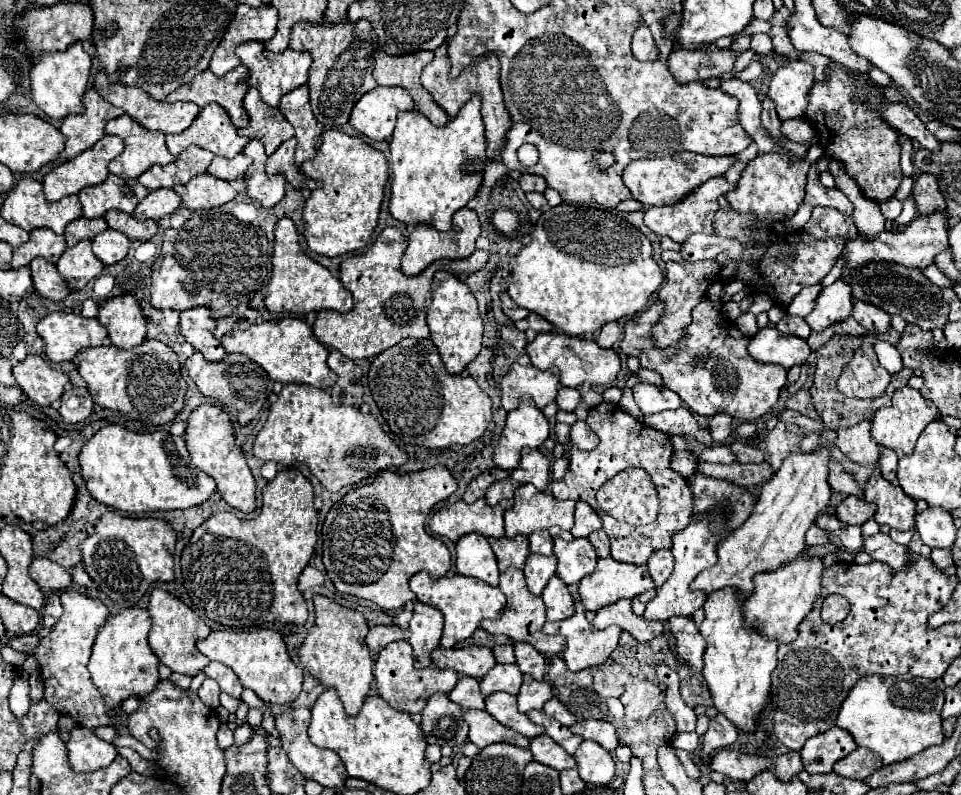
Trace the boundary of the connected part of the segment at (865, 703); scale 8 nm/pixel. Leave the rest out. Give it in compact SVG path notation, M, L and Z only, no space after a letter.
M862 676L848 692L836 726L850 732L858 746L880 754L884 764L902 762L928 746L942 744L942 712L944 688L940 682L918 676Z

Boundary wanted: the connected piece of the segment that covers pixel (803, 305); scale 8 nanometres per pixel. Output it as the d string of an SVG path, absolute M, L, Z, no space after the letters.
M814 284L814 286L804 288L804 290L792 300L792 304L788 306L788 314L794 314L794 316L802 316L802 318L806 318L806 316L814 310L814 306L816 306L816 298L818 298L820 290L822 290L820 284Z

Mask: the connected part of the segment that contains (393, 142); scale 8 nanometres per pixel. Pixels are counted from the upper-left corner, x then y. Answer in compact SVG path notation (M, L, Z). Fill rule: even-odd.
M472 96L458 116L442 128L430 124L416 110L400 112L390 138L390 214L406 226L426 224L440 232L448 230L454 212L476 196L486 164L486 138L478 96Z

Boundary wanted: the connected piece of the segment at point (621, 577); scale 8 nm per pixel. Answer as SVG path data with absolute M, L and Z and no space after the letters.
M598 558L596 570L580 582L580 602L586 612L612 604L622 598L634 598L646 590L654 590L646 566L616 562L614 558Z

